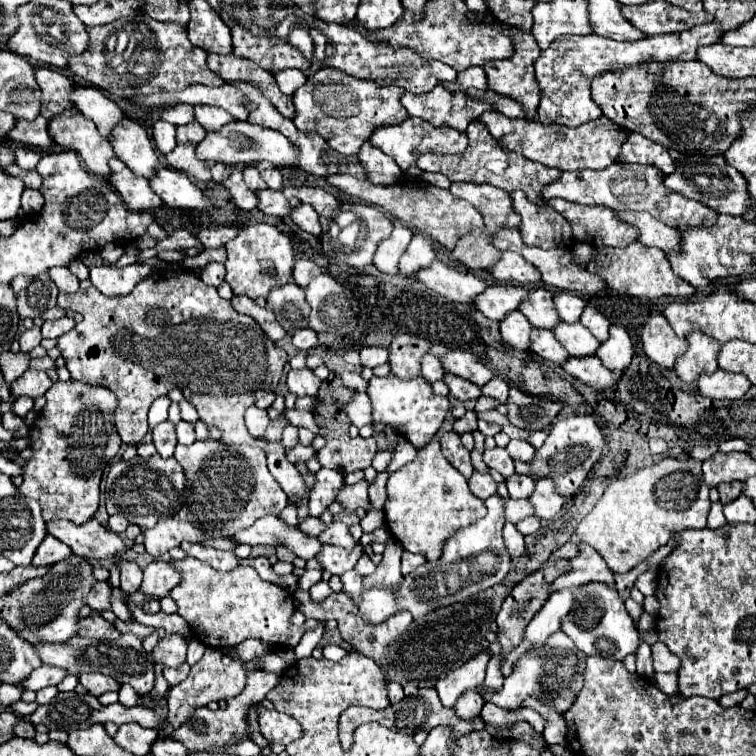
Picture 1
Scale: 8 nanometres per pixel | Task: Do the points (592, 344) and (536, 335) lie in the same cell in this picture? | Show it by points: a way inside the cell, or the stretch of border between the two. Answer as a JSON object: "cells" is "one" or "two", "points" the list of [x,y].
{"cells":"two","points":[[552,330],[555,338],[570,355]]}

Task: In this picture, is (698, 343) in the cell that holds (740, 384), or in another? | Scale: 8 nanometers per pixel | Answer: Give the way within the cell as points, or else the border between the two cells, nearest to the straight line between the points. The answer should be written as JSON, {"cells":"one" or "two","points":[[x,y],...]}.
{"cells":"two","points":[[694,385],[702,373],[713,374],[713,372],[716,372],[719,368]]}

